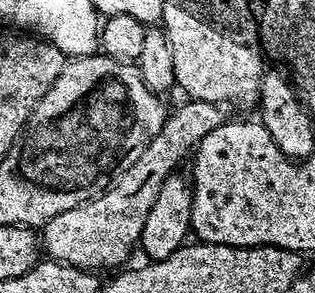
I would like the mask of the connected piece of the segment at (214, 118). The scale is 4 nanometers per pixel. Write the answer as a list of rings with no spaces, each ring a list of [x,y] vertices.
[[[195,100],[185,102],[166,115],[163,128],[147,144],[143,155],[104,193],[81,206],[59,213],[45,224],[41,232],[41,244],[52,261],[90,272],[101,272],[103,268],[113,270],[125,264],[123,262],[132,248],[134,250],[140,241],[144,221],[155,204],[163,180],[176,171],[176,165],[188,157],[190,150],[201,142],[203,136],[221,127],[227,120],[224,107],[218,103]]]

